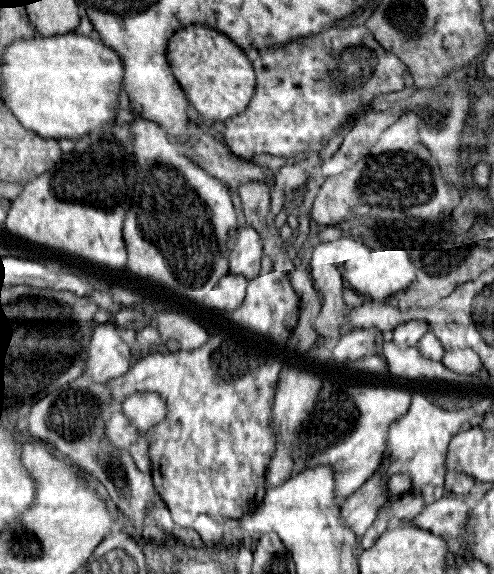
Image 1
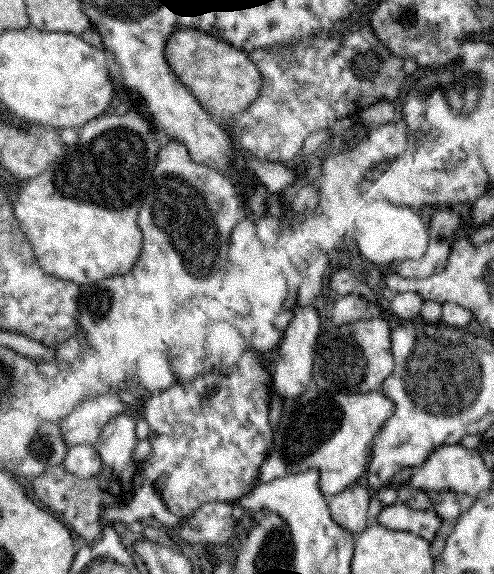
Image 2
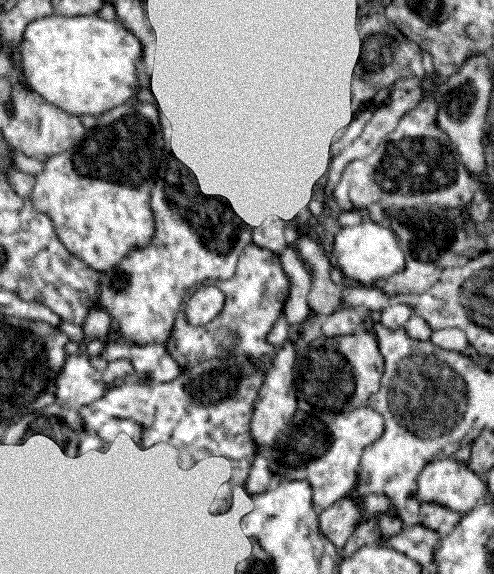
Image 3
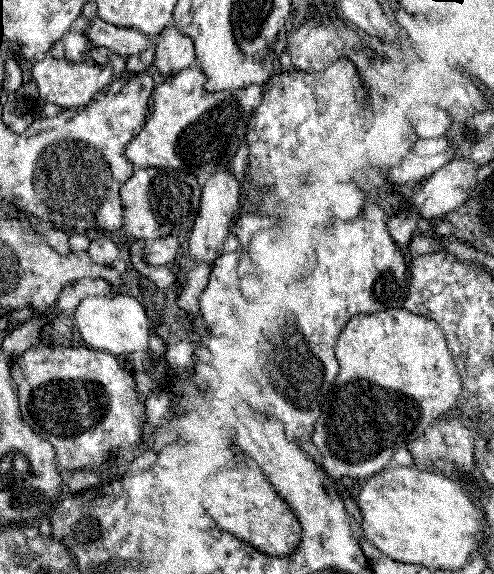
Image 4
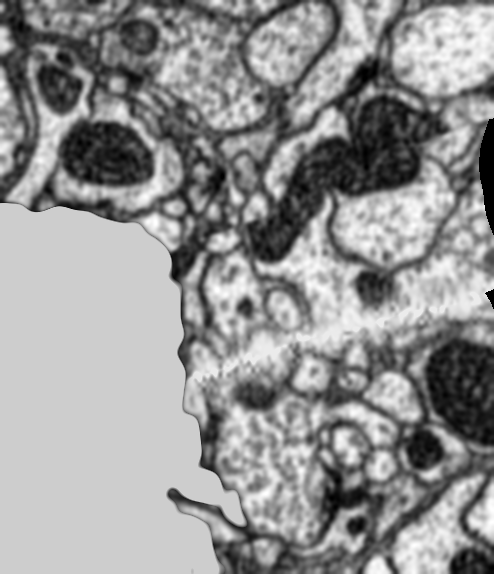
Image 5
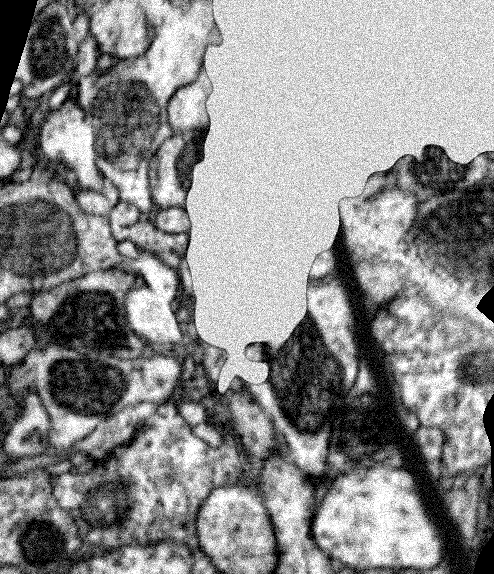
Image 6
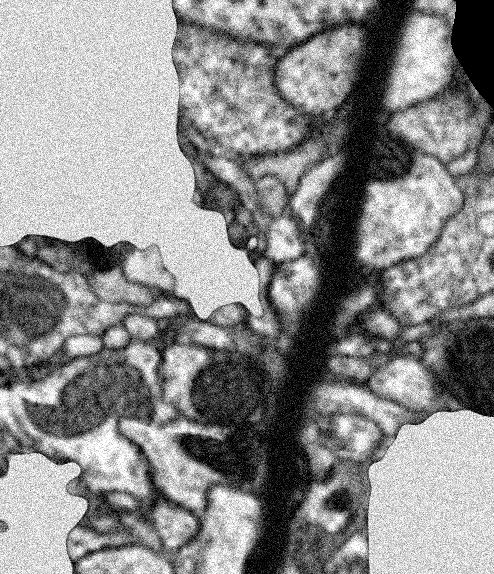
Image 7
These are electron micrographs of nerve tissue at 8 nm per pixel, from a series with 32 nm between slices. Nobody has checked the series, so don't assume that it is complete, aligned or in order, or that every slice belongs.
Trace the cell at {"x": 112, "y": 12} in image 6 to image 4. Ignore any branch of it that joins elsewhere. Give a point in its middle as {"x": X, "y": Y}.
{"x": 72, "y": 85}

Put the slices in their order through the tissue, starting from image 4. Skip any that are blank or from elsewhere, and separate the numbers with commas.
4, 2, 5, 7, 3, 1, 6

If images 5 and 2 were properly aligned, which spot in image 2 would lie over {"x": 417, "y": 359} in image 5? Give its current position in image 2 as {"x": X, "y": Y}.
{"x": 33, "y": 369}

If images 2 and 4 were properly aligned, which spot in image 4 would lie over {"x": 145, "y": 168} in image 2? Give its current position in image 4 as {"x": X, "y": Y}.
{"x": 328, "y": 419}

